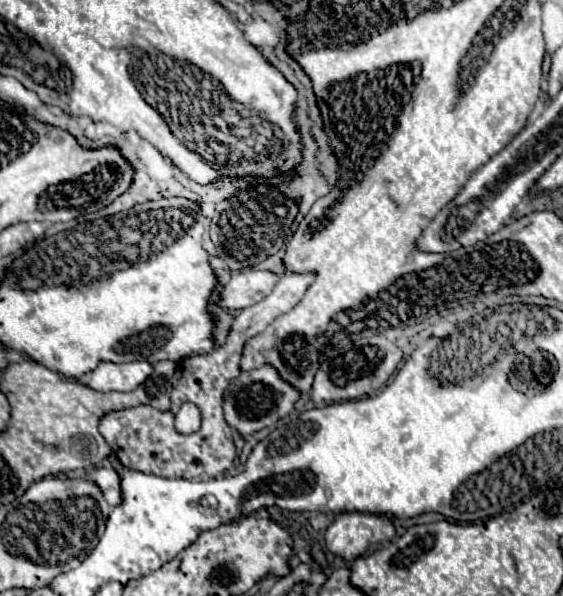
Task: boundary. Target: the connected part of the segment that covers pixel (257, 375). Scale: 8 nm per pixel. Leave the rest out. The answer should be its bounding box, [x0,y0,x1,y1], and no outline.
[223,365,301,435]

